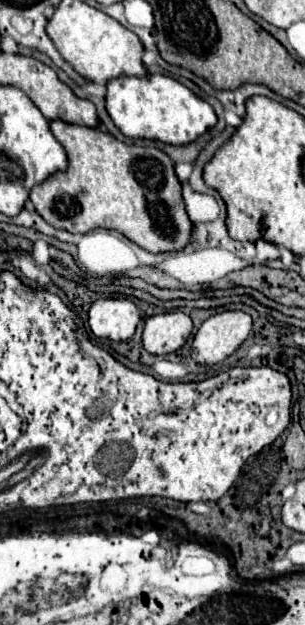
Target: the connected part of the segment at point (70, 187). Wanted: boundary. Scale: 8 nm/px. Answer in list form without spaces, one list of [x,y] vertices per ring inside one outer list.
[[[61,120],[51,122],[51,132],[65,148],[69,156],[69,168],[65,172],[59,172],[47,178],[45,182],[37,184],[31,190],[31,202],[45,222],[73,234],[85,234],[93,228],[111,228],[125,234],[131,242],[135,242],[137,246],[141,246],[143,250],[151,254],[183,250],[189,244],[193,222],[189,220],[185,212],[181,182],[175,176],[175,166],[165,152],[151,146],[145,146],[145,148],[129,146],[119,142],[117,138],[111,138],[111,136],[105,138],[105,132],[97,128],[65,124]]]

